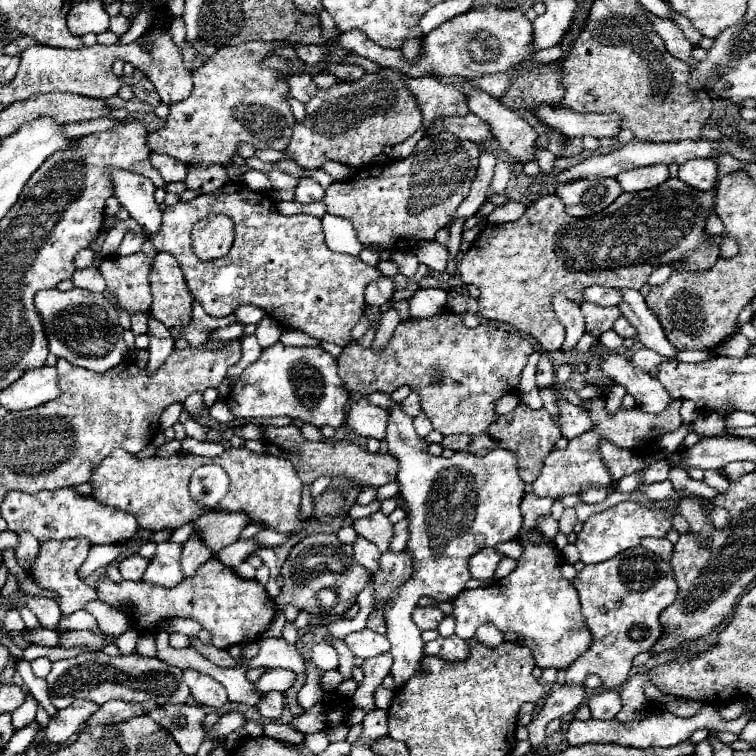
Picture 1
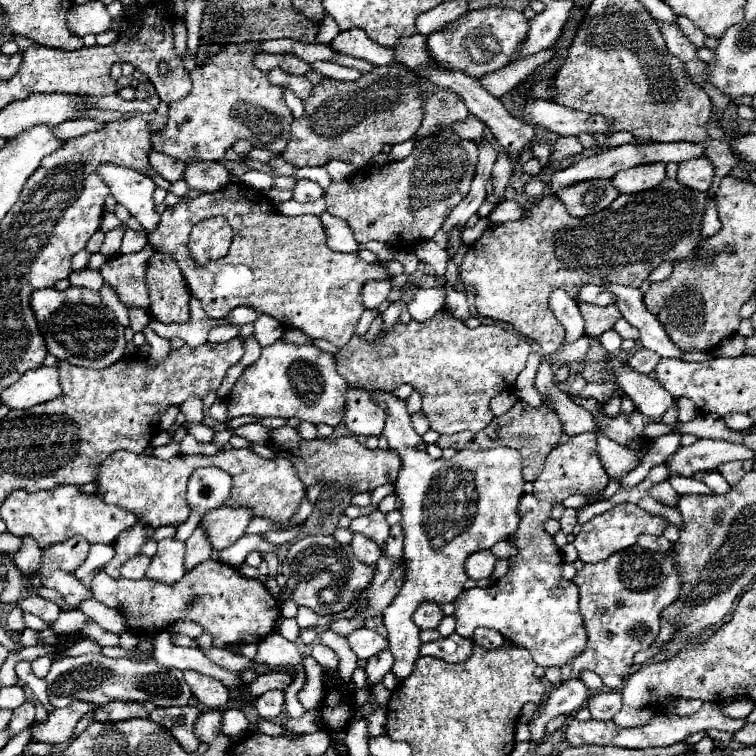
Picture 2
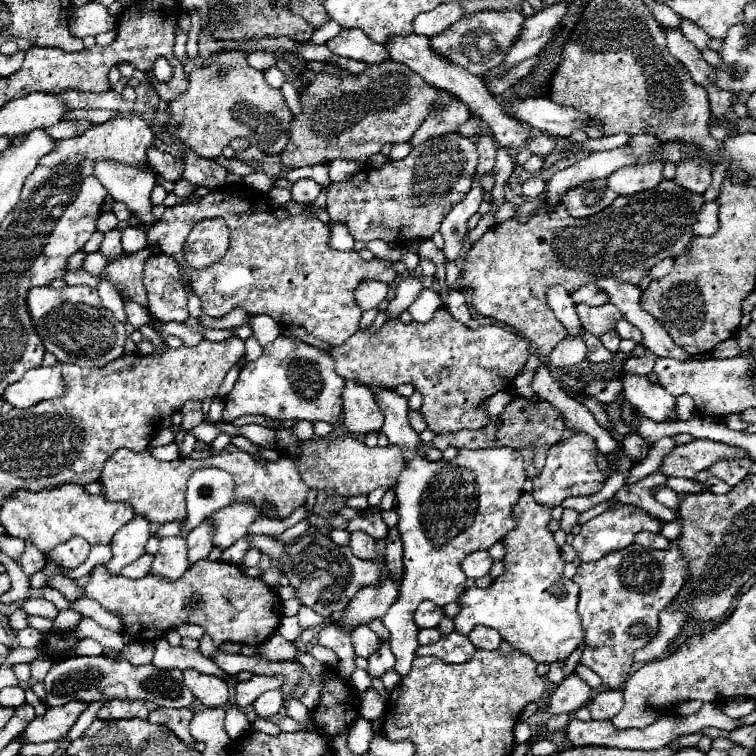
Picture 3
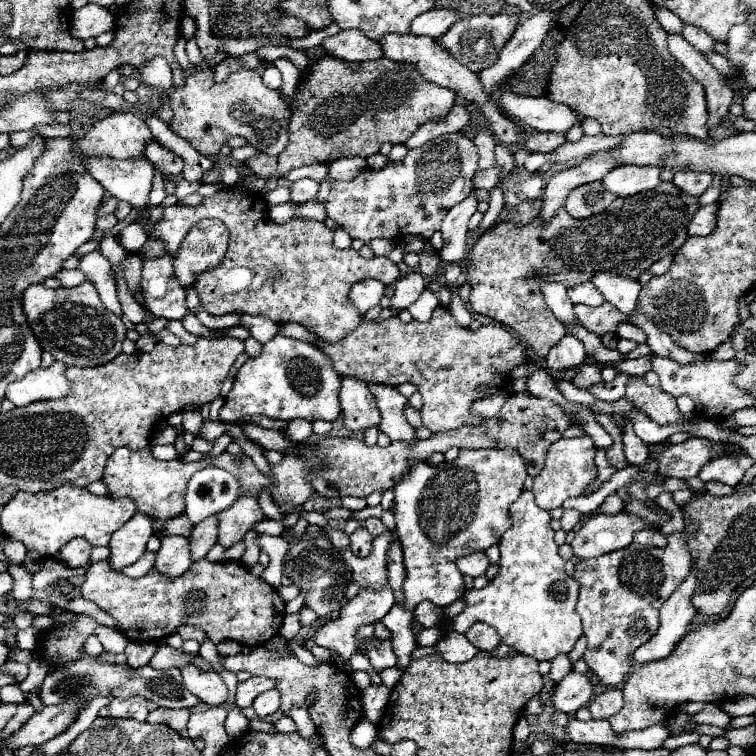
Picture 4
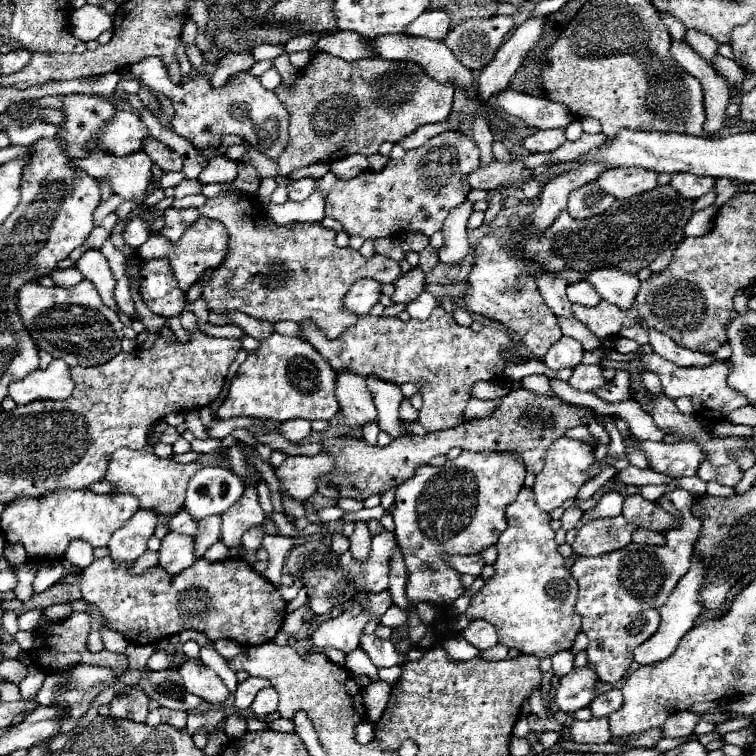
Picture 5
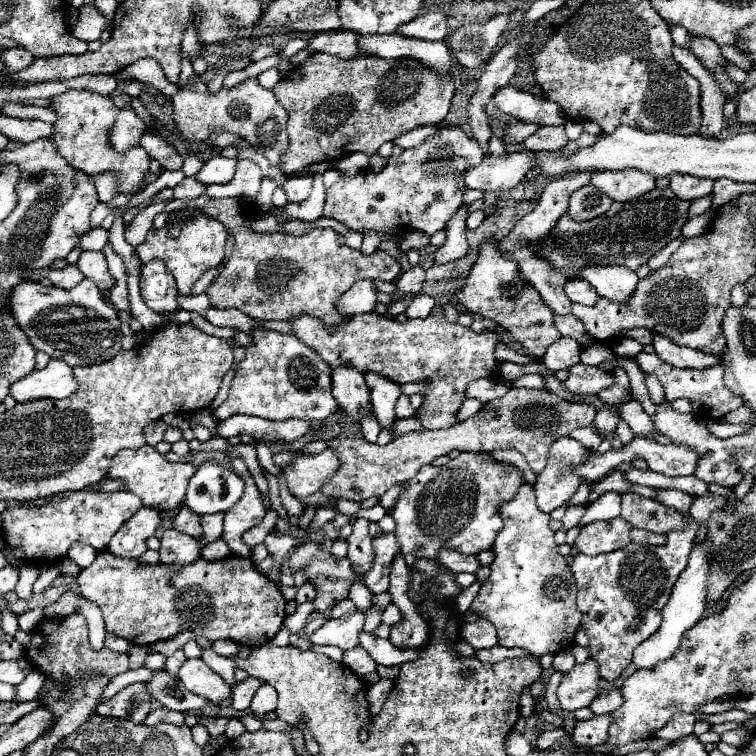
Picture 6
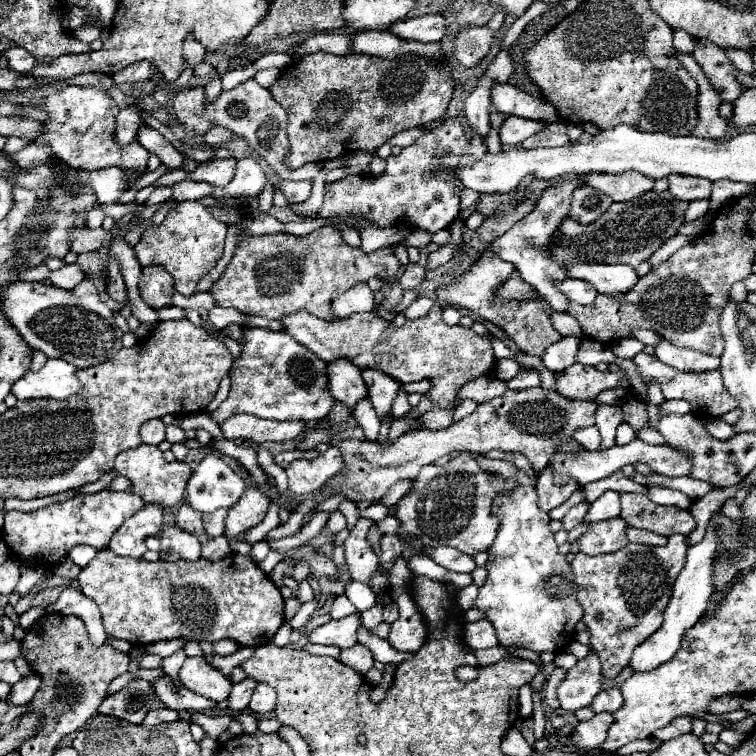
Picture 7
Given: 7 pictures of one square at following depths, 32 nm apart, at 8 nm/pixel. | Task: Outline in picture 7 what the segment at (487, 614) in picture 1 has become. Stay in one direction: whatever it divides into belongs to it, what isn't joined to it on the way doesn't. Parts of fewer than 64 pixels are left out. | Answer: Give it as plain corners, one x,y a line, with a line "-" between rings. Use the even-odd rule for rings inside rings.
520,486
512,496
500,496
500,500
496,500
496,516
500,516
502,524
492,548
488,550
492,562
486,566
488,578
474,600
474,608
482,610
484,616
494,624
502,646
522,646
536,654
560,652
572,642
574,628
582,618
582,608
576,600
578,586
574,582
570,564
562,554
558,554
554,534
550,532
550,516
538,508
534,486

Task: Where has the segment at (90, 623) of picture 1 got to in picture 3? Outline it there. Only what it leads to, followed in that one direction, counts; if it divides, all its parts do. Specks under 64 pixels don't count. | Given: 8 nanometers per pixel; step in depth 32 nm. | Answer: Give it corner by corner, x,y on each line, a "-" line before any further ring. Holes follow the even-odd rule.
62,610
60,614
58,614
58,618
54,620
54,626
52,626
52,630
54,632
68,632
68,630
74,630
80,622
78,620
82,620
84,616
82,614
78,614
78,612
74,612
74,610

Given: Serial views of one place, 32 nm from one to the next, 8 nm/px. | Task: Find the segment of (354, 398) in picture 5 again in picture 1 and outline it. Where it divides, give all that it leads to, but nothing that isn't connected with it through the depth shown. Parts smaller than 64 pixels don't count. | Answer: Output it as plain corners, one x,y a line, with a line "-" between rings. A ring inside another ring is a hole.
350,400
350,412
346,424
360,436
384,440
388,418
390,412
380,406
372,406
366,400

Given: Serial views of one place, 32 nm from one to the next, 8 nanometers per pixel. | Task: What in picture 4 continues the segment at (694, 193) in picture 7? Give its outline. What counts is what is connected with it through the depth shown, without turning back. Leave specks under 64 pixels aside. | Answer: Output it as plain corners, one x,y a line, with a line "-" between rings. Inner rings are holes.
676,168
676,176
672,180
680,190
692,194
692,196
702,196
706,188
712,184
712,174
710,172
696,172
694,168

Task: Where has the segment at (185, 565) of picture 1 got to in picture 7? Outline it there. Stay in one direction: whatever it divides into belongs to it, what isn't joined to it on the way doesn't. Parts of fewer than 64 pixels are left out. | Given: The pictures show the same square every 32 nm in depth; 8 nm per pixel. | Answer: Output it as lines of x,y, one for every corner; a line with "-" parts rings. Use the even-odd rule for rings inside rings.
226,508
220,510
220,512
212,512
212,514
204,514
202,516
202,524
204,524
204,530
208,534
208,538
216,538
216,536
222,536
224,534
224,520
226,520

